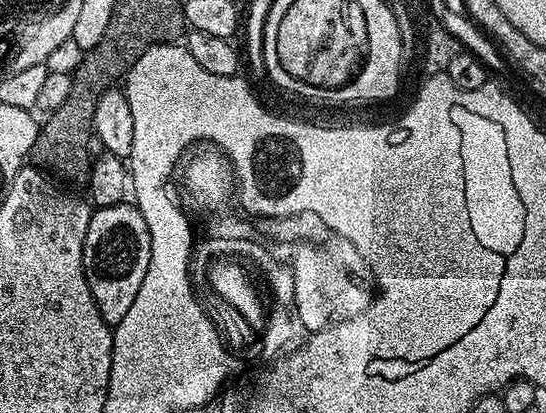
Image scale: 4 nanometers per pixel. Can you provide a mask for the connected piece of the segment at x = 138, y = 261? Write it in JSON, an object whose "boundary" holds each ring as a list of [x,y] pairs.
{"boundary":[[[122,201],[93,211],[87,225],[87,237],[83,241],[83,269],[87,289],[91,289],[91,297],[95,297],[95,305],[99,307],[103,321],[110,325],[123,321],[135,302],[139,285],[145,283],[147,265],[151,265],[152,260],[153,246],[151,233],[147,233],[147,221],[143,221],[143,213],[139,213],[132,202]]]}

